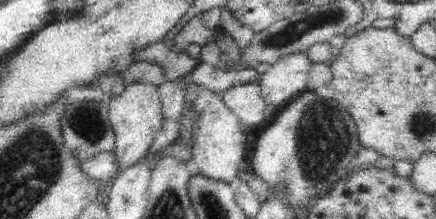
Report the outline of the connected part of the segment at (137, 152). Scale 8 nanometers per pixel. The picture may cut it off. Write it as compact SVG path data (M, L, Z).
M134 81L106 101L109 108L109 120L116 136L116 147L112 151L114 158L118 160L118 172L125 171L142 160L160 130L163 115L158 88L159 86L153 83Z

